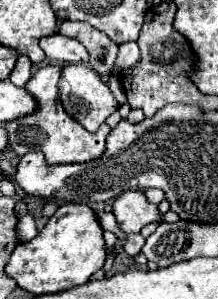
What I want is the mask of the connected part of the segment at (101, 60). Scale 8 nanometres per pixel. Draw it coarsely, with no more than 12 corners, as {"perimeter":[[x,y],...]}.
{"perimeter":[[64,20],[62,36],[78,40],[90,54],[90,68],[114,72],[118,44],[104,32]]}

